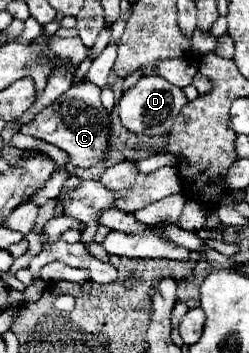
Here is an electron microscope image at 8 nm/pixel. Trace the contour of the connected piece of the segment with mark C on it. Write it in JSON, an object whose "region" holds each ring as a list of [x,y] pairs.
{"region":[[[92,82],[70,86],[70,90],[66,90],[54,104],[46,106],[34,116],[32,122],[24,124],[22,132],[62,148],[70,156],[70,162],[76,166],[94,166],[96,162],[104,160],[110,130],[110,118],[100,102],[100,92],[102,90]]]}

